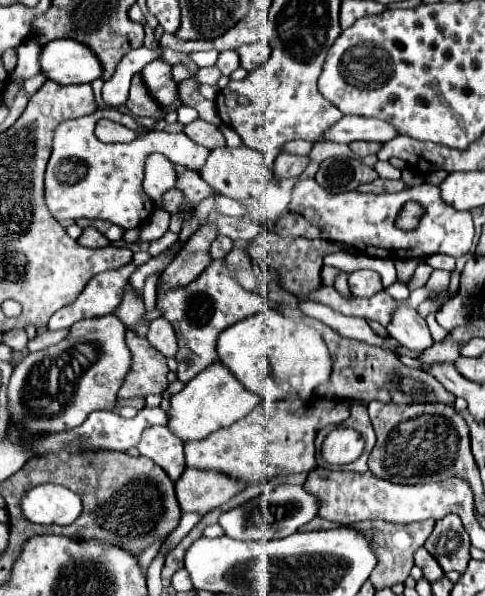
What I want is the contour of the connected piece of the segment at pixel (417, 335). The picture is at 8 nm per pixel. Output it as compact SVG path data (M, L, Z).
M412 307L398 309L398 313L394 313L394 317L390 319L390 325L386 325L386 331L412 351L426 349L434 343L426 319Z

